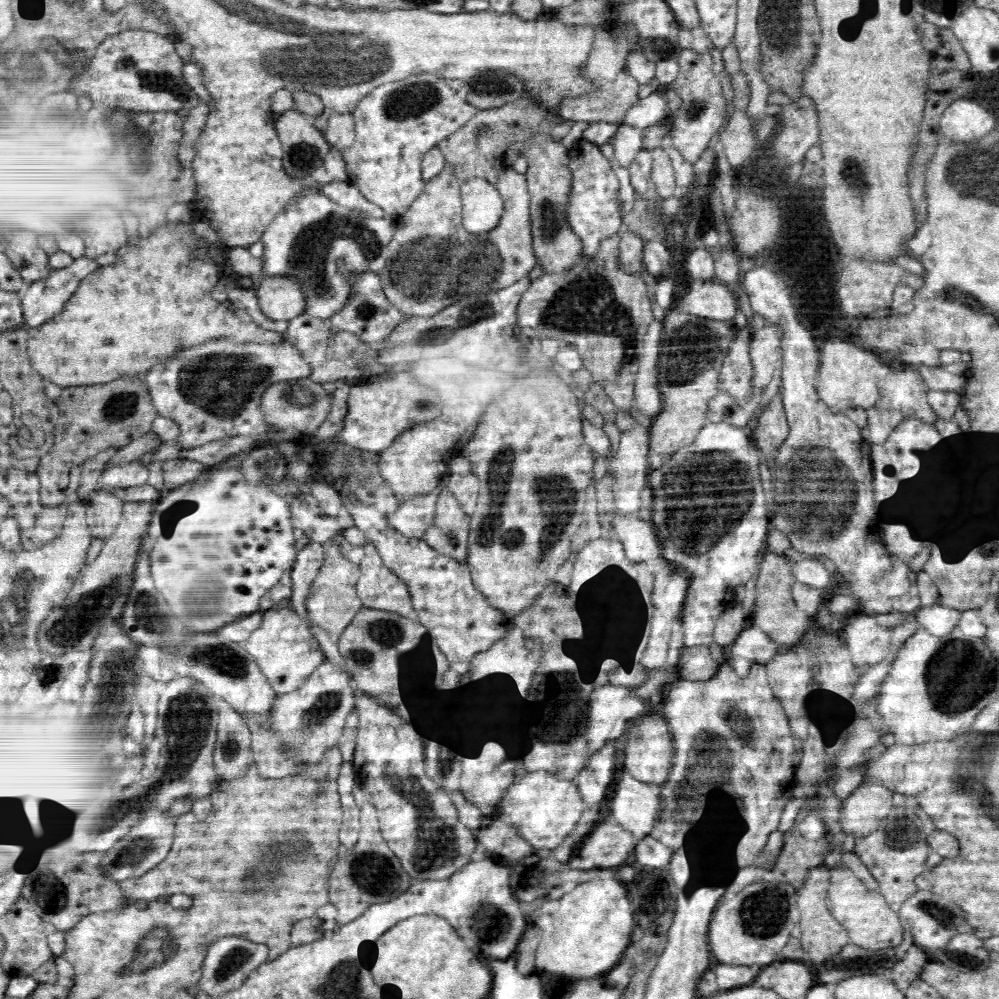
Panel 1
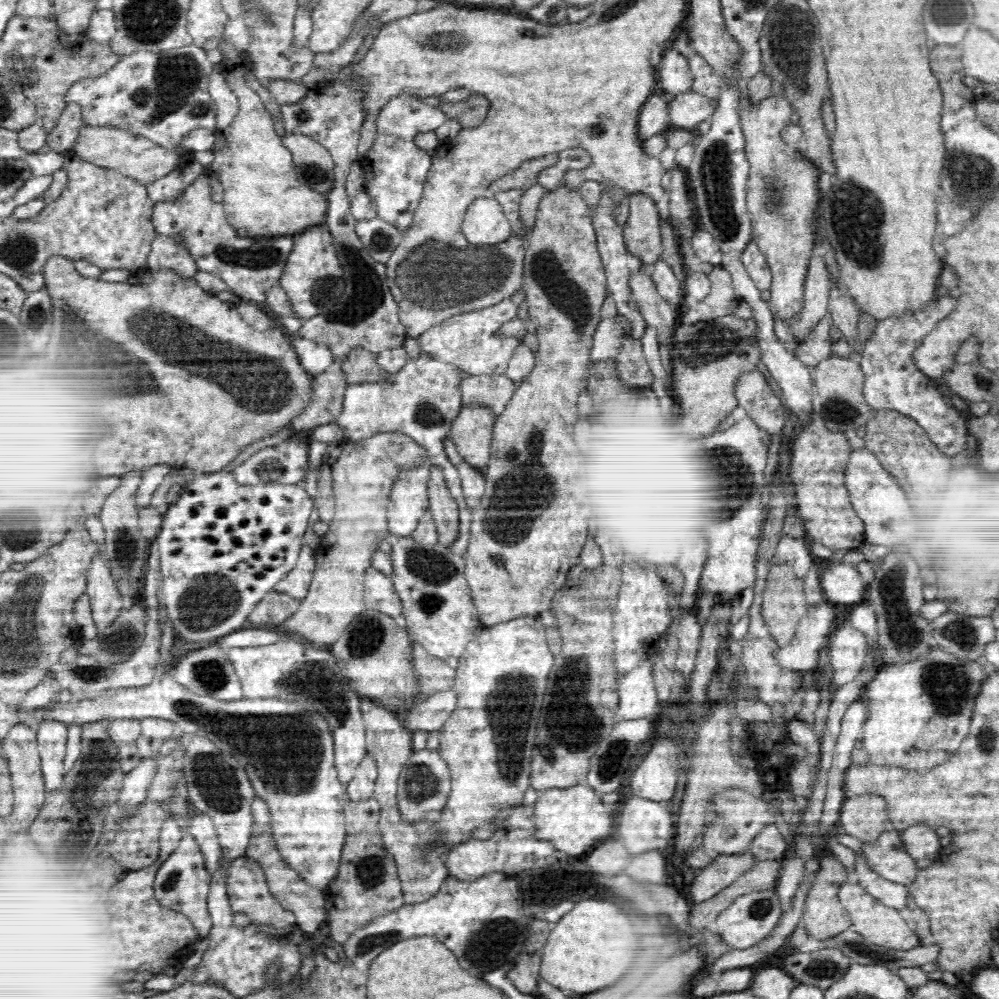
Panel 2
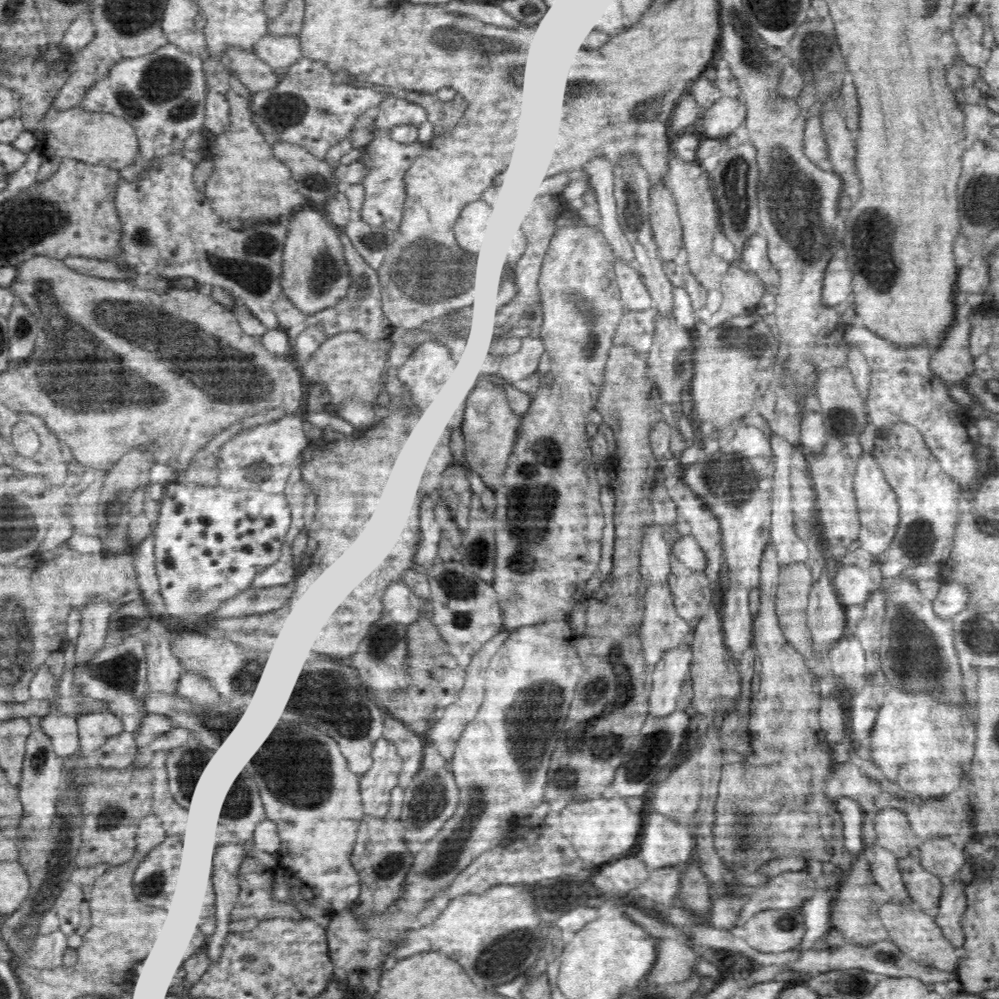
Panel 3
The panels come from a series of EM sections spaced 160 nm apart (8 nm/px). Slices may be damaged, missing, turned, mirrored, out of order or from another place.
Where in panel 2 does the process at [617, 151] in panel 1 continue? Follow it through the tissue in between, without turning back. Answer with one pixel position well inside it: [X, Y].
[654, 119]

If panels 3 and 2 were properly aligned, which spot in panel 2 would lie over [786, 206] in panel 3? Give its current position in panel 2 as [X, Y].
[771, 199]

